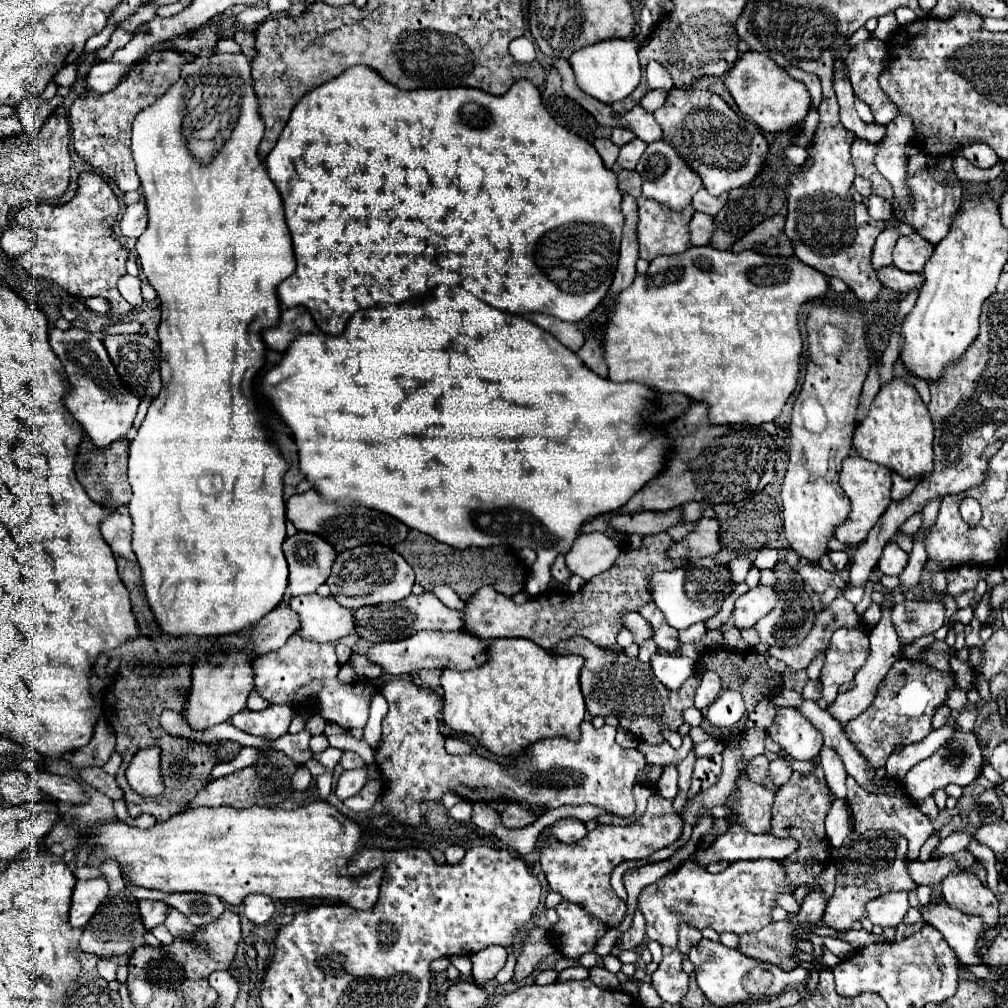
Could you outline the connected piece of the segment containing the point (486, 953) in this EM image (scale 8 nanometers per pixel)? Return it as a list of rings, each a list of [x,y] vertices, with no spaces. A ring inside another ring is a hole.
[[[488,946],[482,952],[470,956],[472,960],[472,980],[480,986],[486,986],[506,964],[506,948]]]

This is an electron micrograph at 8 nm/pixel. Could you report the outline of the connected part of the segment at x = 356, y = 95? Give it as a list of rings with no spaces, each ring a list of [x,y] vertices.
[[[348,68],[338,78],[308,92],[296,104],[278,144],[266,158],[266,170],[282,196],[284,216],[292,234],[298,262],[296,272],[278,286],[280,302],[286,308],[306,306],[312,312],[320,332],[328,336],[340,336],[340,332],[344,332],[346,320],[358,310],[374,308],[376,304],[400,304],[414,296],[422,296],[438,284],[462,286],[486,304],[510,314],[540,312],[566,322],[582,322],[604,302],[614,278],[624,226],[618,178],[602,164],[596,148],[588,140],[556,124],[542,104],[540,90],[530,80],[514,82],[514,86],[502,96],[494,96],[478,88],[422,88],[404,92],[388,84],[378,72],[372,72],[370,68]]]

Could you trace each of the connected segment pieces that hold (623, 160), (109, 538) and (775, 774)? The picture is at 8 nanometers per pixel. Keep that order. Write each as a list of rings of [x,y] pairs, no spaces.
[[[638,138],[630,140],[628,144],[624,144],[624,146],[620,148],[618,164],[620,164],[622,168],[626,168],[626,170],[634,170],[634,166],[638,164],[638,160],[640,160],[640,156],[642,156],[644,150],[646,150],[646,142],[642,142],[642,140],[638,140]]]
[[[114,512],[112,516],[108,516],[102,522],[100,528],[102,528],[102,536],[104,536],[106,544],[114,550],[114,554],[136,562],[136,556],[130,548],[130,532],[132,532],[132,518],[130,516]]]
[[[778,758],[774,762],[770,762],[770,776],[774,780],[774,788],[780,788],[782,784],[788,782],[788,778],[792,776],[792,766],[788,760]]]

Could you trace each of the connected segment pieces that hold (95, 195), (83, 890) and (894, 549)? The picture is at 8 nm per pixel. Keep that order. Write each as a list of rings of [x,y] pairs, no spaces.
[[[78,192],[64,206],[38,204],[38,206],[28,206],[18,210],[16,222],[30,228],[34,234],[34,246],[18,258],[18,264],[30,274],[58,284],[70,296],[84,298],[84,300],[92,296],[102,296],[102,298],[108,298],[110,302],[110,314],[118,314],[118,316],[128,314],[132,306],[120,296],[116,288],[118,278],[126,274],[124,264],[128,260],[128,250],[120,242],[114,242],[112,238],[112,224],[116,220],[116,214],[118,214],[118,198],[114,192]]]
[[[104,878],[96,880],[78,880],[72,890],[72,906],[70,906],[70,926],[82,928],[92,918],[100,902],[104,900],[104,894],[108,892],[108,884],[104,884]]]
[[[890,542],[878,560],[878,570],[888,576],[900,576],[902,570],[906,568],[906,562],[908,562],[908,554],[900,550],[894,542]]]

